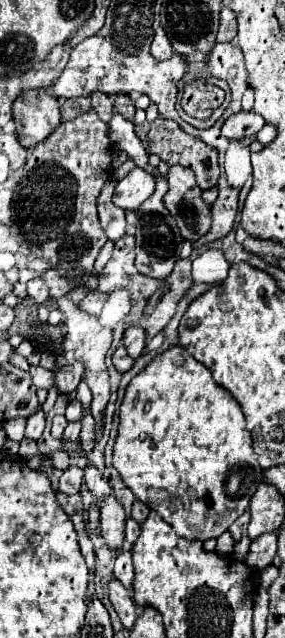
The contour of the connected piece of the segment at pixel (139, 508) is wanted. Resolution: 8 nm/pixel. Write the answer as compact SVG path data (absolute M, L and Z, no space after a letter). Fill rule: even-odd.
M134 501L134 505L132 505L132 513L130 513L130 517L132 517L134 521L138 521L138 523L142 525L142 523L146 521L148 513L150 513L150 509L148 509L142 501Z

